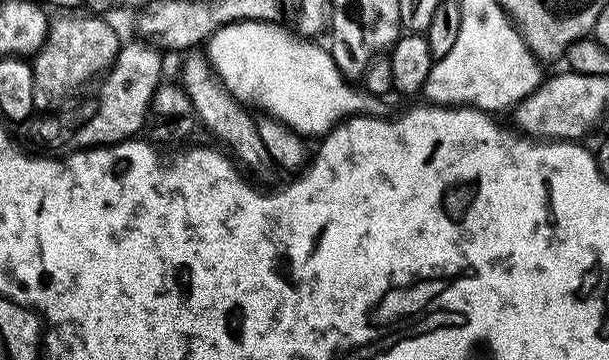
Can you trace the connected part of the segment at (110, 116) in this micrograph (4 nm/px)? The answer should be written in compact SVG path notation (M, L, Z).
M146 41L138 42L124 42L120 46L117 57L109 68L109 74L102 80L103 100L96 105L95 112L80 127L71 131L72 148L108 147L114 143L122 143L124 139L136 138L140 134L139 130L148 126L153 93L164 78L164 56L160 48Z

